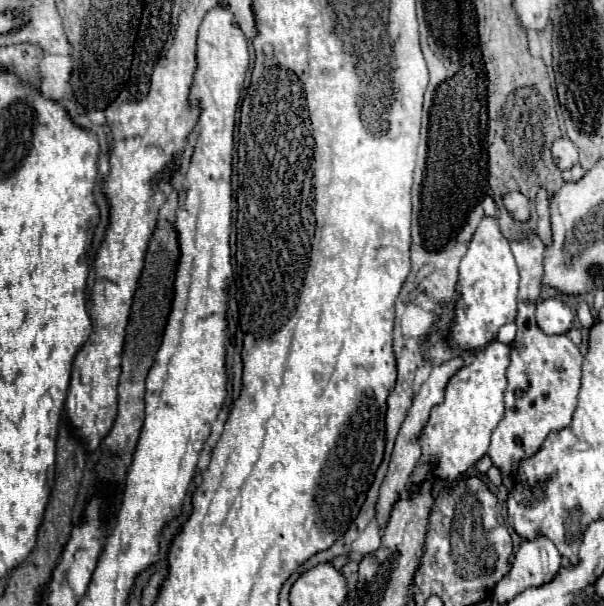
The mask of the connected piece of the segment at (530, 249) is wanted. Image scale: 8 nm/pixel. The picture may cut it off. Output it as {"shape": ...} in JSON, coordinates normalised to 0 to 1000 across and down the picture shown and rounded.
{"shape":[[[891,383],[874,386],[871,393],[854,393],[844,399],[848,419],[861,446],[861,479],[858,479],[858,521],[854,521],[854,558],[844,568],[848,587],[838,611],[841,637],[834,644],[838,680],[828,700],[815,716],[811,756],[818,769],[831,779],[854,779],[858,762],[874,756],[891,743],[911,710],[937,706],[947,693],[947,680],[957,663],[960,644],[960,604],[964,584],[940,554],[907,554],[901,551],[884,525],[891,488],[897,479],[897,419],[901,403]]]}

